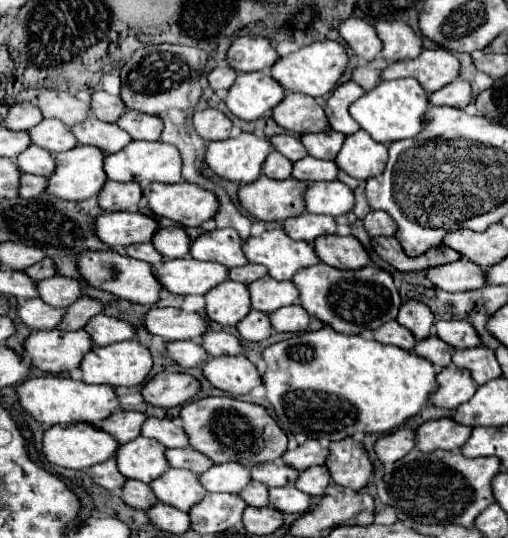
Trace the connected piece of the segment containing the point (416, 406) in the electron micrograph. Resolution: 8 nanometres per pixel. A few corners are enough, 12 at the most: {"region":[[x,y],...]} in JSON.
{"region":[[330,326],[262,352],[292,434],[386,434],[434,364]]}

